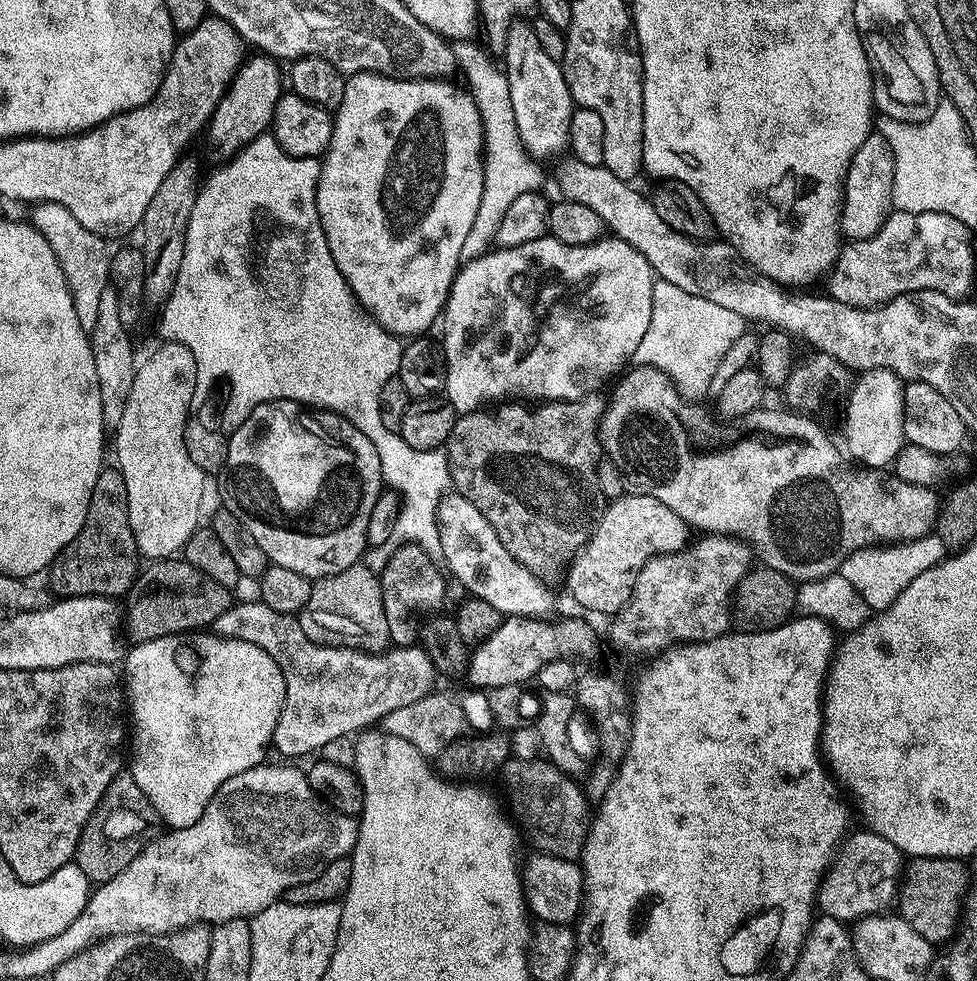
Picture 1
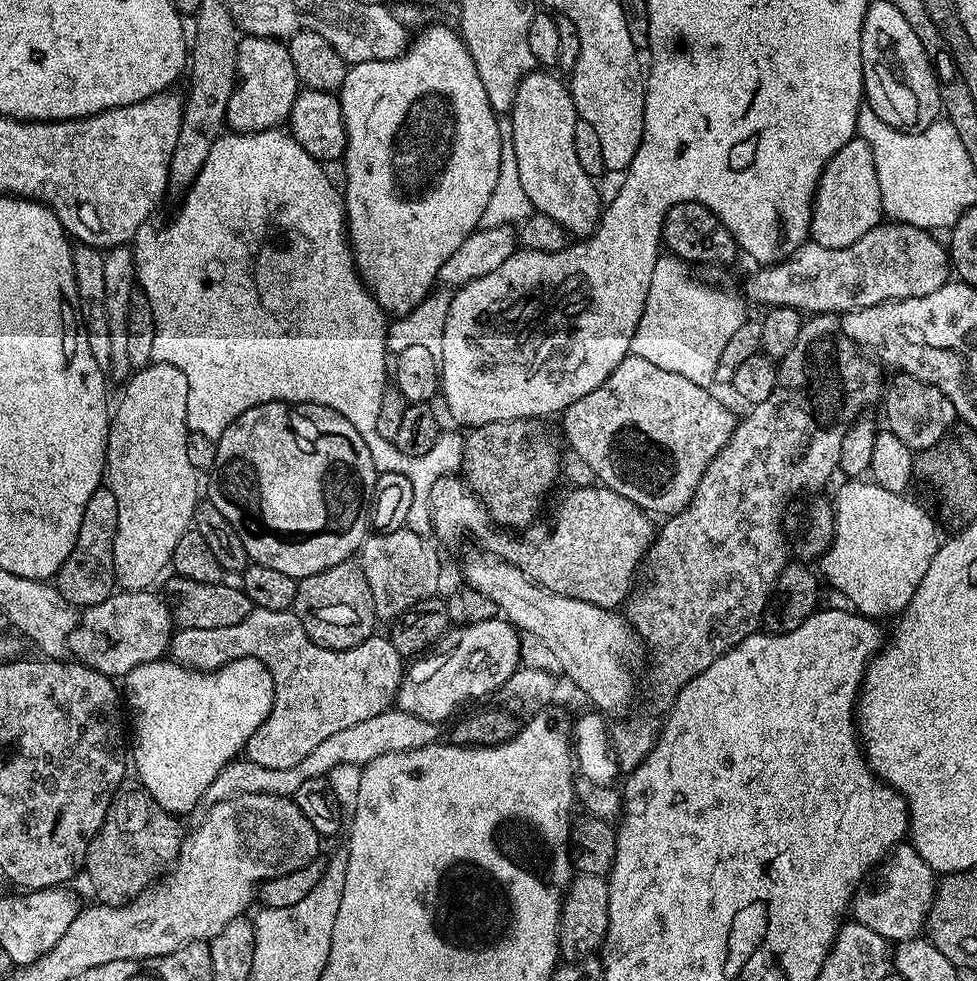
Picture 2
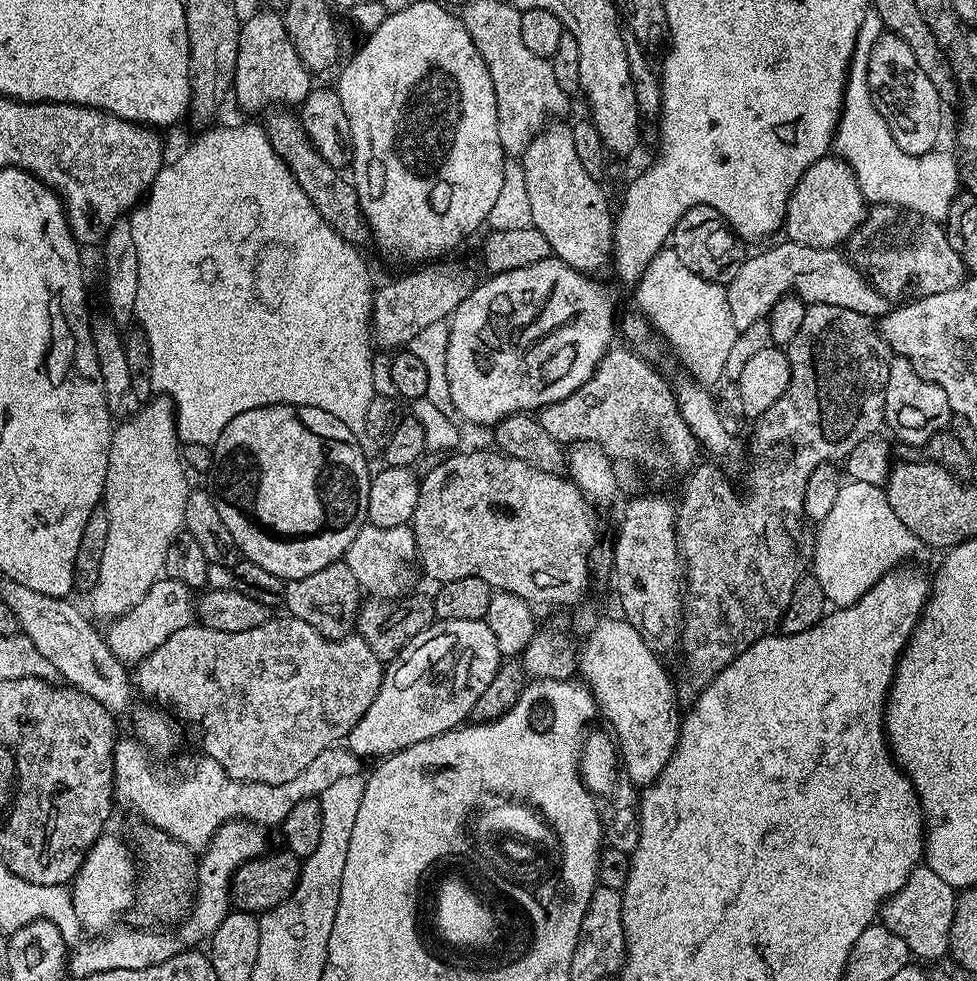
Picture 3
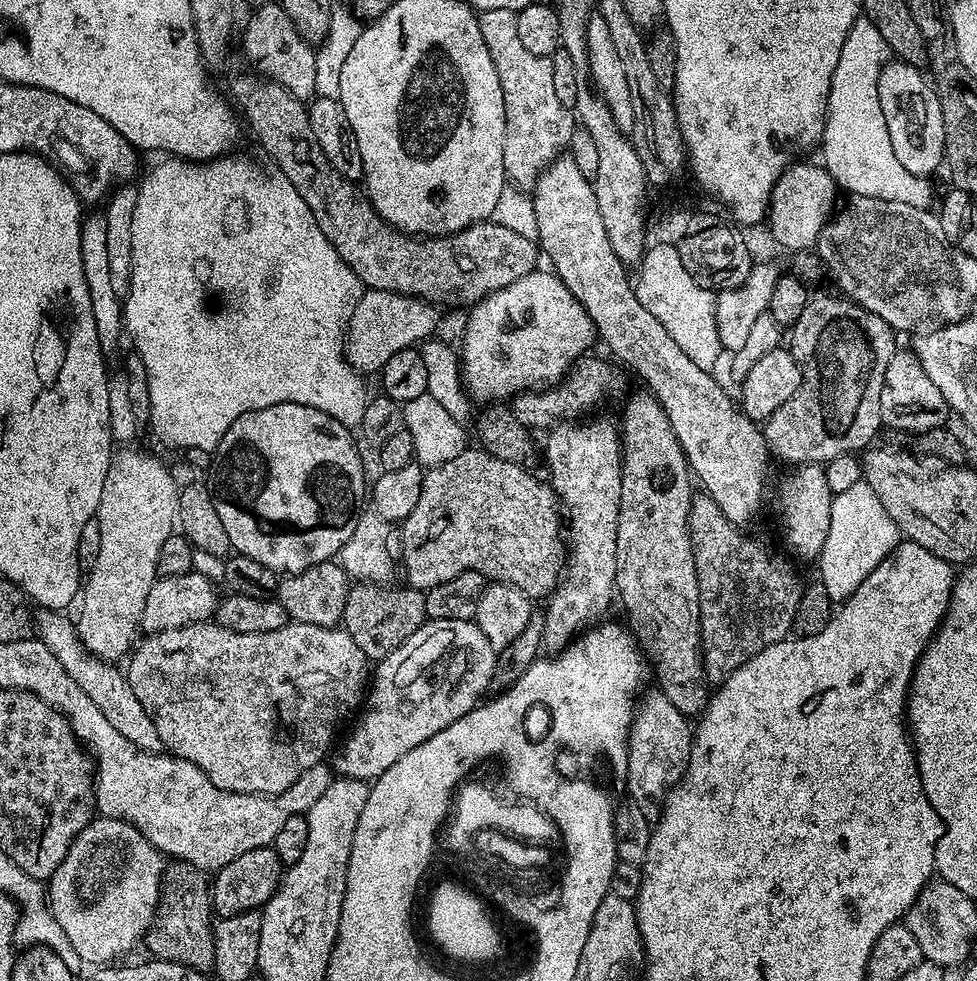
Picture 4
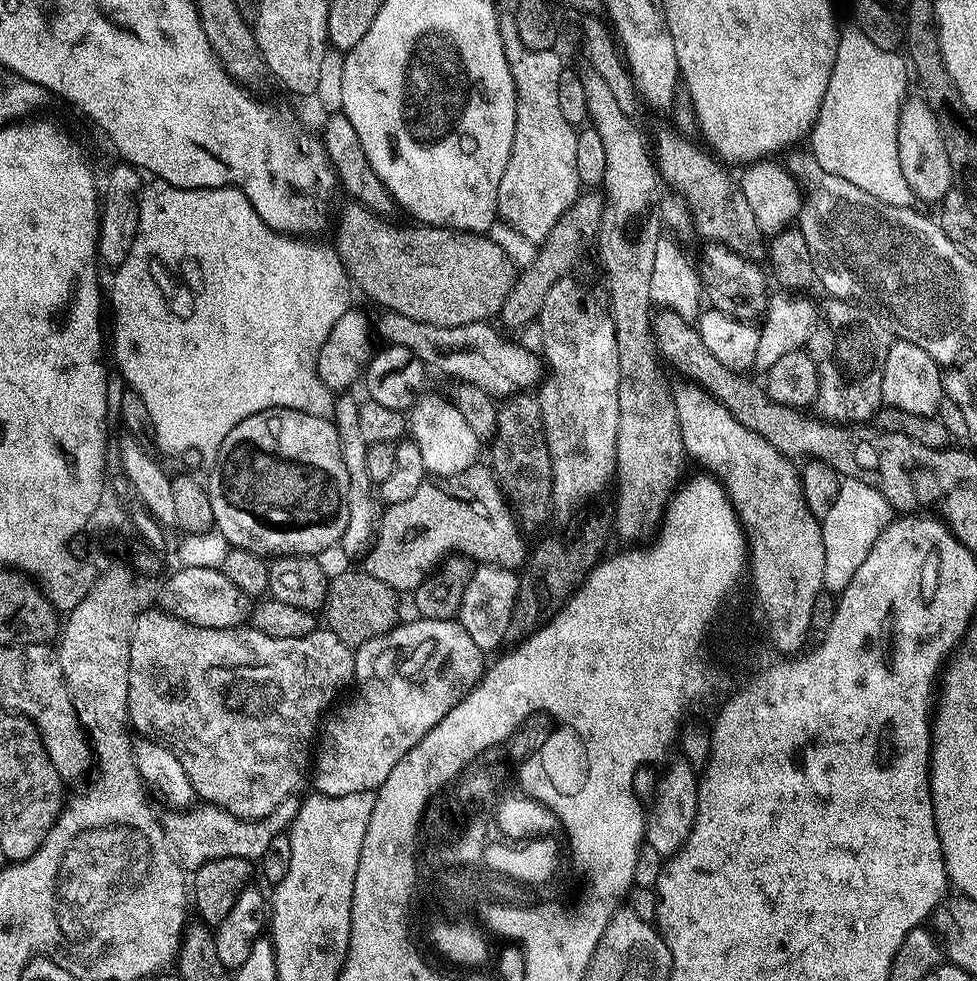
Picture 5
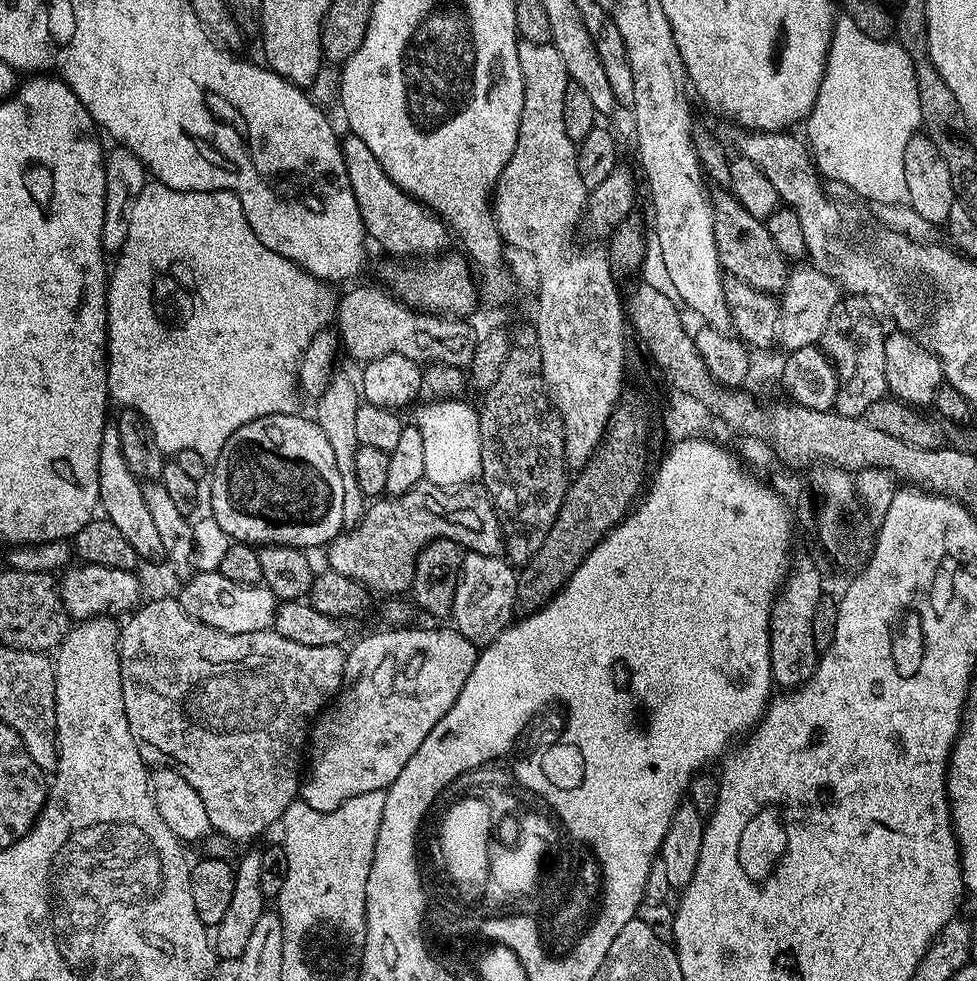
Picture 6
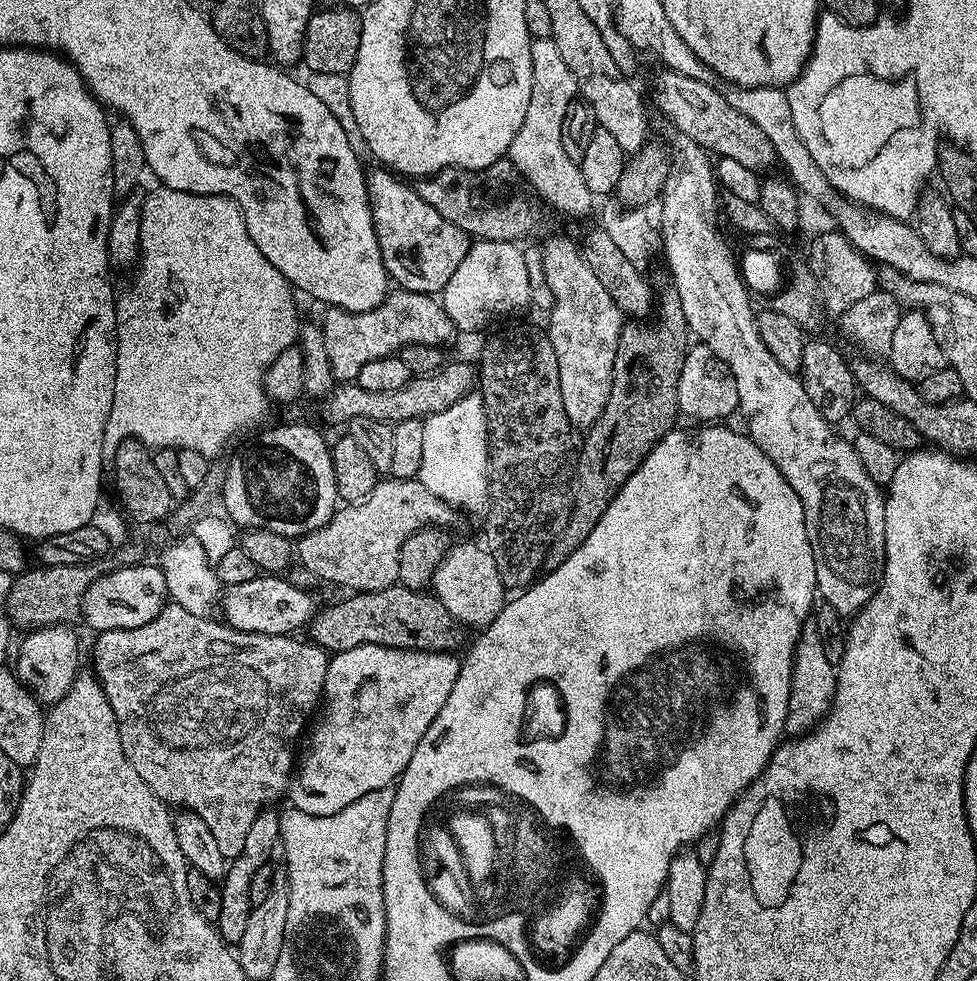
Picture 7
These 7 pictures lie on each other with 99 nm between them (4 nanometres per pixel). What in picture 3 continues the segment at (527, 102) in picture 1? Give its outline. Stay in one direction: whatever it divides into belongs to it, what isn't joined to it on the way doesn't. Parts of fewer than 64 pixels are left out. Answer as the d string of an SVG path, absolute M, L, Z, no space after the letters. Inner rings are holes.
M552 122L543 128L530 142L524 152L522 163L526 174L526 195L530 197L530 214L532 227L538 229L550 242L552 256L566 262L574 270L585 274L597 274L604 267L609 267L612 258L613 209L608 209L608 200L600 189L601 181L586 174L578 153L574 151L574 134L571 127L564 122Z

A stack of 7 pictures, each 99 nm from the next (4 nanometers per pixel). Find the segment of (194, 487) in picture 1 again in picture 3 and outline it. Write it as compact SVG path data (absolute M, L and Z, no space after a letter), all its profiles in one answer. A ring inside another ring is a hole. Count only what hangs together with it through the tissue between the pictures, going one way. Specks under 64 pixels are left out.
M153 398L141 408L144 409L134 413L129 420L124 420L121 424L119 421L115 425L110 442L102 497L102 511L108 515L108 529L105 548L101 552L100 573L96 585L90 591L93 612L91 615L101 616L104 622L124 616L131 608L138 606L142 598L146 598L146 590L150 590L150 586L154 586L154 582L161 579L166 552L172 540L184 528L184 511L190 485L189 473L182 459L182 441L176 434L175 407L167 398Z

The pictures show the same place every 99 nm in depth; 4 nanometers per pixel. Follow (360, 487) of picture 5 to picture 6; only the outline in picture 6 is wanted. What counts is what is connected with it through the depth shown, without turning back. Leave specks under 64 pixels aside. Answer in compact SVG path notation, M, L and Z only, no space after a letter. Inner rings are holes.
M333 374L325 384L322 394L315 397L316 413L314 419L318 426L330 438L330 446L334 446L334 459L338 462L338 474L342 474L342 518L345 529L354 528L364 517L366 498L358 486L358 478L354 474L354 454L360 449L358 434L354 430L354 422L358 415L358 406L362 402L362 393L357 381L348 376Z

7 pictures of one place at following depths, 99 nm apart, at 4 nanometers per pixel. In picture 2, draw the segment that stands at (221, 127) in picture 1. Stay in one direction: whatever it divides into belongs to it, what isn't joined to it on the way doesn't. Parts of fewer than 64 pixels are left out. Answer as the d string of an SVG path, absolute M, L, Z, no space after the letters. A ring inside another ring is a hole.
M271 36L239 37L236 49L236 85L230 94L226 110L226 124L233 132L261 132L267 128L280 128L287 121L294 106L294 98L301 90L300 79L290 59L290 50L283 39Z

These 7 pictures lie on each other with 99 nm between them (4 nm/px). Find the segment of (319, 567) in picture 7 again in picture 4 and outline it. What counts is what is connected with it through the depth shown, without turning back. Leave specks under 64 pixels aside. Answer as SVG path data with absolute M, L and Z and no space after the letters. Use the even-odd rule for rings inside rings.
M480 446L465 447L450 462L442 462L437 468L429 468L425 471L424 481L422 482L422 494L418 494L418 506L410 510L410 514L402 522L404 528L404 556L402 552L402 576L409 585L416 589L427 590L438 586L442 582L450 582L450 578L458 578L458 574L463 572L477 572L482 574L485 581L499 582L501 584L513 584L518 586L528 596L531 592L546 592L549 596L556 591L552 580L556 580L556 572L560 569L560 540L558 538L558 522L562 518L562 505L553 490L551 483L539 480L532 472L527 472L523 463L514 461L503 461L502 458L485 451Z

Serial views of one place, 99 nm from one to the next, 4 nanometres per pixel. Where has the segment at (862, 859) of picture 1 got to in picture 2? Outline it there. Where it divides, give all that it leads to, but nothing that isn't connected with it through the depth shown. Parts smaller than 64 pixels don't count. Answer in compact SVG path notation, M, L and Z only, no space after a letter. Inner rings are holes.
M901 842L888 853L875 876L872 885L861 887L852 897L851 919L862 926L870 926L874 934L882 934L889 942L917 939L925 931L928 911L936 897L937 873L922 862L911 843Z

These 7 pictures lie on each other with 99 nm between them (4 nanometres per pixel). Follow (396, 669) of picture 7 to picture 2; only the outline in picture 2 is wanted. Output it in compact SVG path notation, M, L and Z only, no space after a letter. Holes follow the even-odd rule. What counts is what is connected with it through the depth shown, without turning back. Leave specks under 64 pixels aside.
M504 618L474 622L465 628L453 627L431 651L407 665L404 680L396 691L395 707L431 724L439 725L440 720L451 721L461 711L460 704L480 700L503 689L510 674L521 667L520 638L521 633Z

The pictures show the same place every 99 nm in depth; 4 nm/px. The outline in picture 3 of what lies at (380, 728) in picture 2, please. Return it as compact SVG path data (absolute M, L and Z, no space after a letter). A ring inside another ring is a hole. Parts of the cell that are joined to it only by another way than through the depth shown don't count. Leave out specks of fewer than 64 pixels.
M135 738L117 739L114 750L114 782L112 794L117 805L137 812L145 825L170 834L172 840L193 850L203 850L214 838L216 831L228 820L251 820L253 824L283 825L286 814L303 800L320 797L338 778L361 775L361 757L354 755L347 746L333 746L322 750L302 774L281 784L263 784L249 780L235 780L224 775L218 762L207 758L193 766L185 776L167 776L152 765L153 757Z

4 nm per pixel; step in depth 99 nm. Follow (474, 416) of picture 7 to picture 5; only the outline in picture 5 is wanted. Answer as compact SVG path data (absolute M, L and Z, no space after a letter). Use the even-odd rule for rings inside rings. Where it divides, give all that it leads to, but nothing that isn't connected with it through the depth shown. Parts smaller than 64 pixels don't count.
M425 394L410 409L410 436L416 441L418 451L422 454L425 473L436 478L451 478L472 464L477 463L476 456L482 448L482 442L474 436L474 431L466 426L466 419L456 408L451 399L443 400L440 396Z

